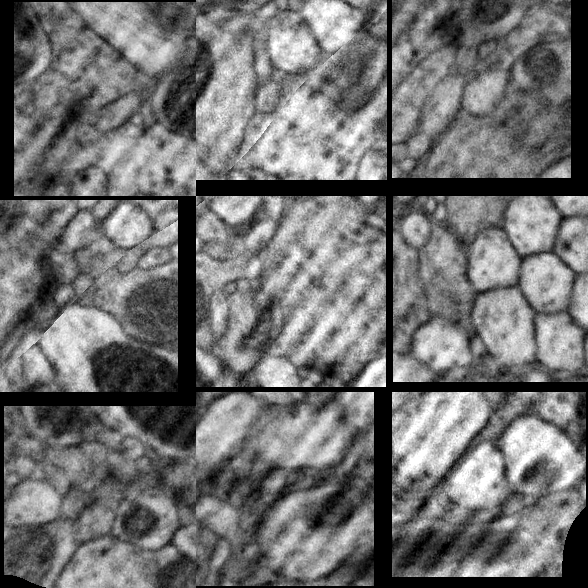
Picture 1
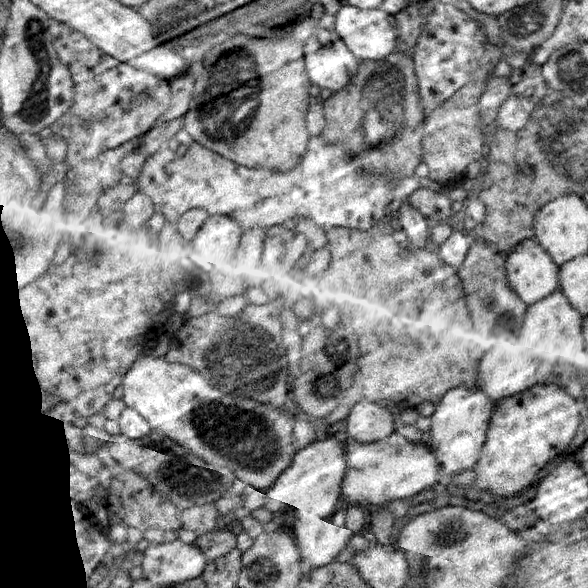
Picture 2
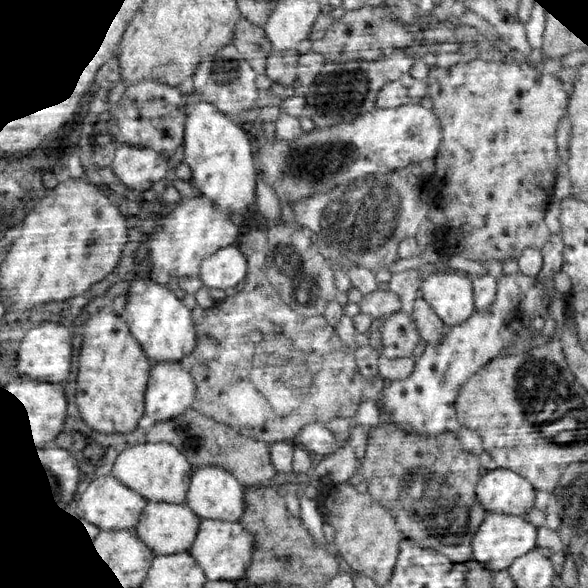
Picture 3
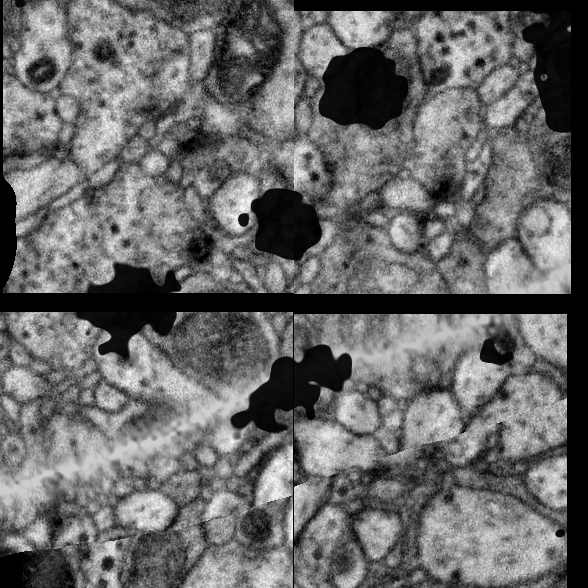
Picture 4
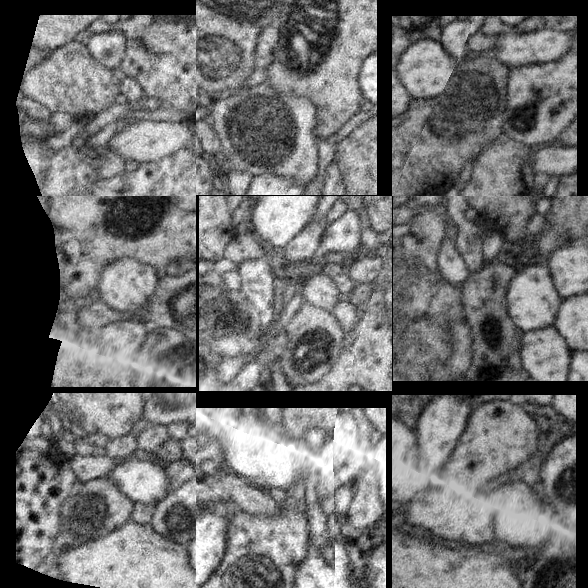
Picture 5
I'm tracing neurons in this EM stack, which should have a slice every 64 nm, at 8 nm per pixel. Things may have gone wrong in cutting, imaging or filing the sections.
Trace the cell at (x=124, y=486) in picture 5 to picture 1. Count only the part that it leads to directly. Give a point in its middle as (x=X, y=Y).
(x=33, y=504)

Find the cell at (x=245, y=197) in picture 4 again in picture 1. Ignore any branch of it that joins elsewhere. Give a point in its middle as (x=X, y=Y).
(x=126, y=226)

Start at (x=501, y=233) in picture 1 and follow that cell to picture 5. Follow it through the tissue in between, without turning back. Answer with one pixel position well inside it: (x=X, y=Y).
(x=532, y=302)

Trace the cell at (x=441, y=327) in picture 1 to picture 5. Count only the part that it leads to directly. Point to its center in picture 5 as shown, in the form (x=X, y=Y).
(x=443, y=421)

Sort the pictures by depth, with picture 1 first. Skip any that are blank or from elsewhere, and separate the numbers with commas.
1, 2, 3, 4, 5

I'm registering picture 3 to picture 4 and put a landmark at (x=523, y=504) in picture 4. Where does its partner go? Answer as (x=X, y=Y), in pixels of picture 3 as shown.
(x=59, y=304)

